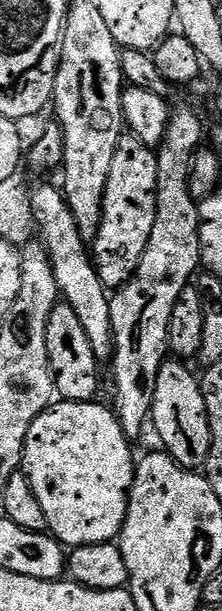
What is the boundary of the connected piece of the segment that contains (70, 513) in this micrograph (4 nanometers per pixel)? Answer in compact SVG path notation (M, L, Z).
M58 400L41 412L25 436L25 478L31 483L31 491L35 491L35 499L43 506L43 515L47 515L48 532L66 547L116 542L129 506L135 468L135 456L129 446L132 444L112 408L97 404L96 400Z

